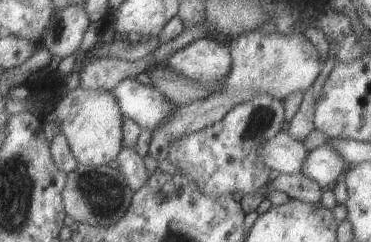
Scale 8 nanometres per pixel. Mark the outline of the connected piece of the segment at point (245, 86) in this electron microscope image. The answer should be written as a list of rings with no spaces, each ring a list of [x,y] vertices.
[[[253,30],[231,37],[228,46],[232,59],[231,71],[221,87],[206,98],[194,99],[182,106],[171,105],[171,115],[150,133],[148,154],[155,161],[160,162],[167,157],[167,147],[171,141],[217,123],[235,104],[251,101],[255,96],[263,94],[283,100],[291,93],[303,93],[311,87],[319,73],[319,55],[301,33],[263,35],[261,31]]]

